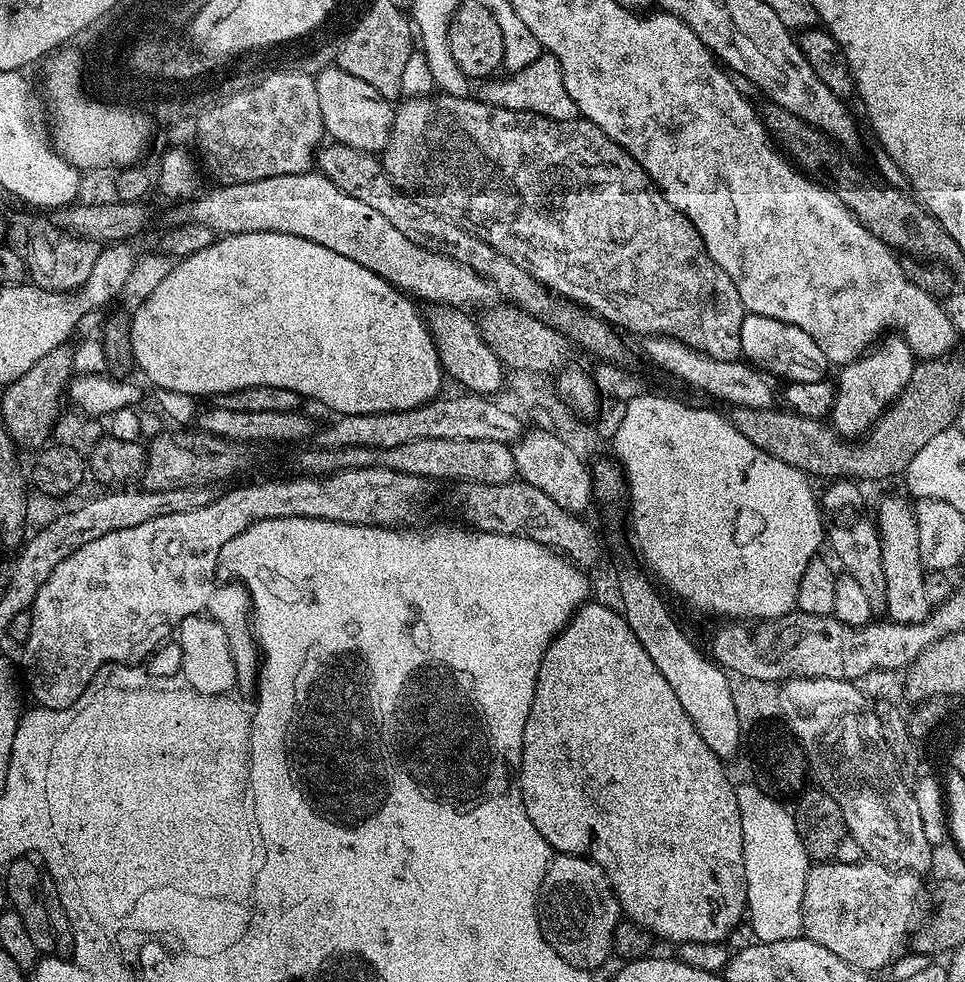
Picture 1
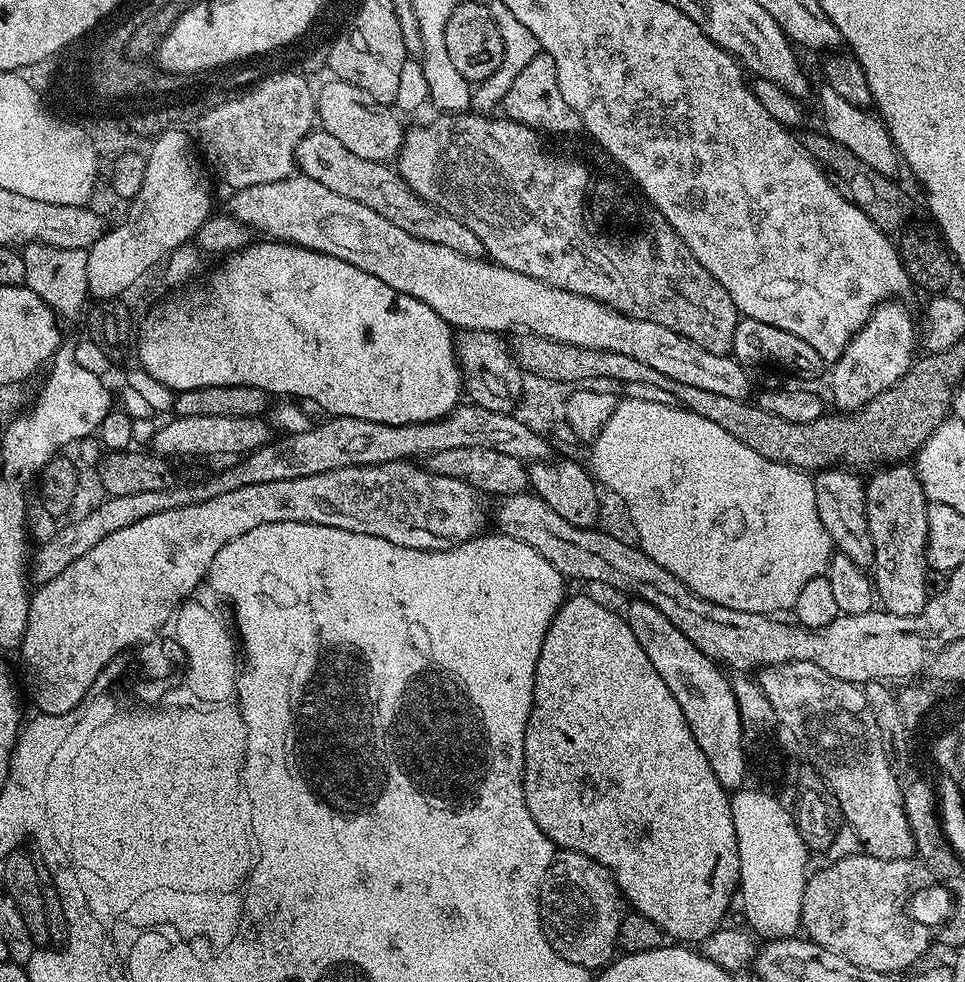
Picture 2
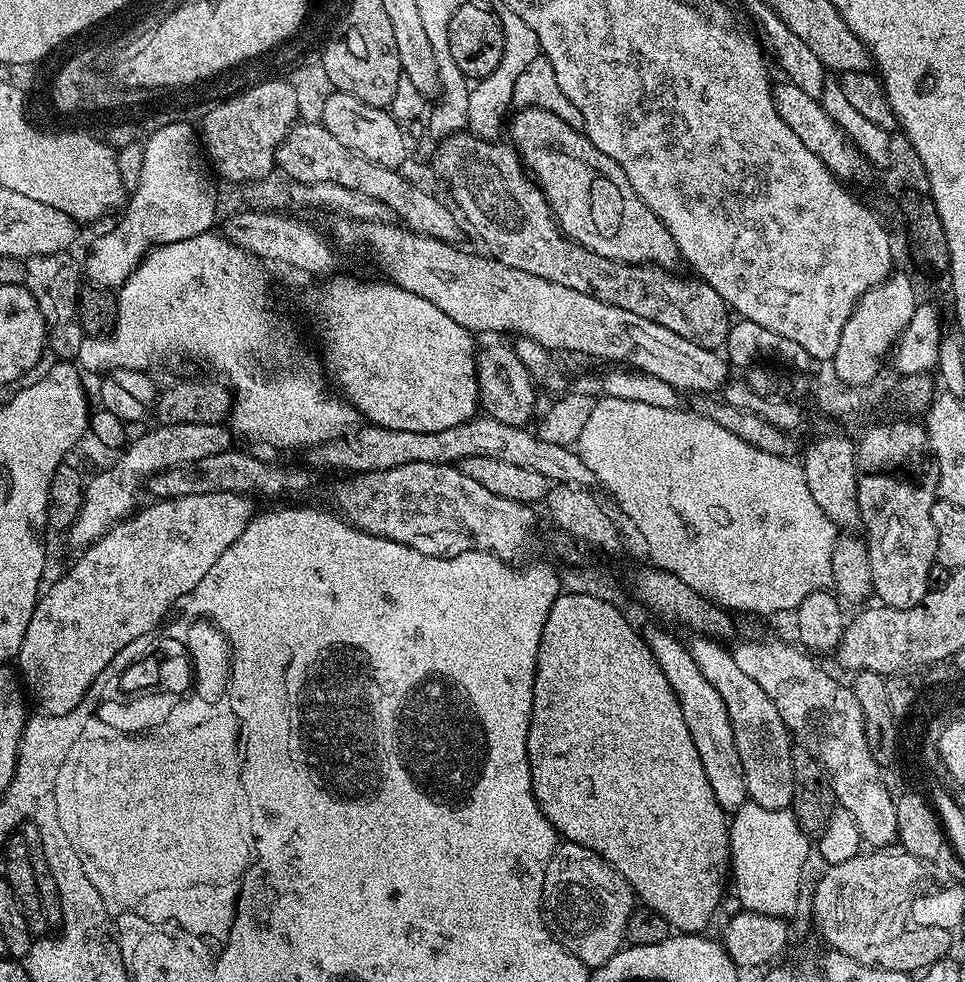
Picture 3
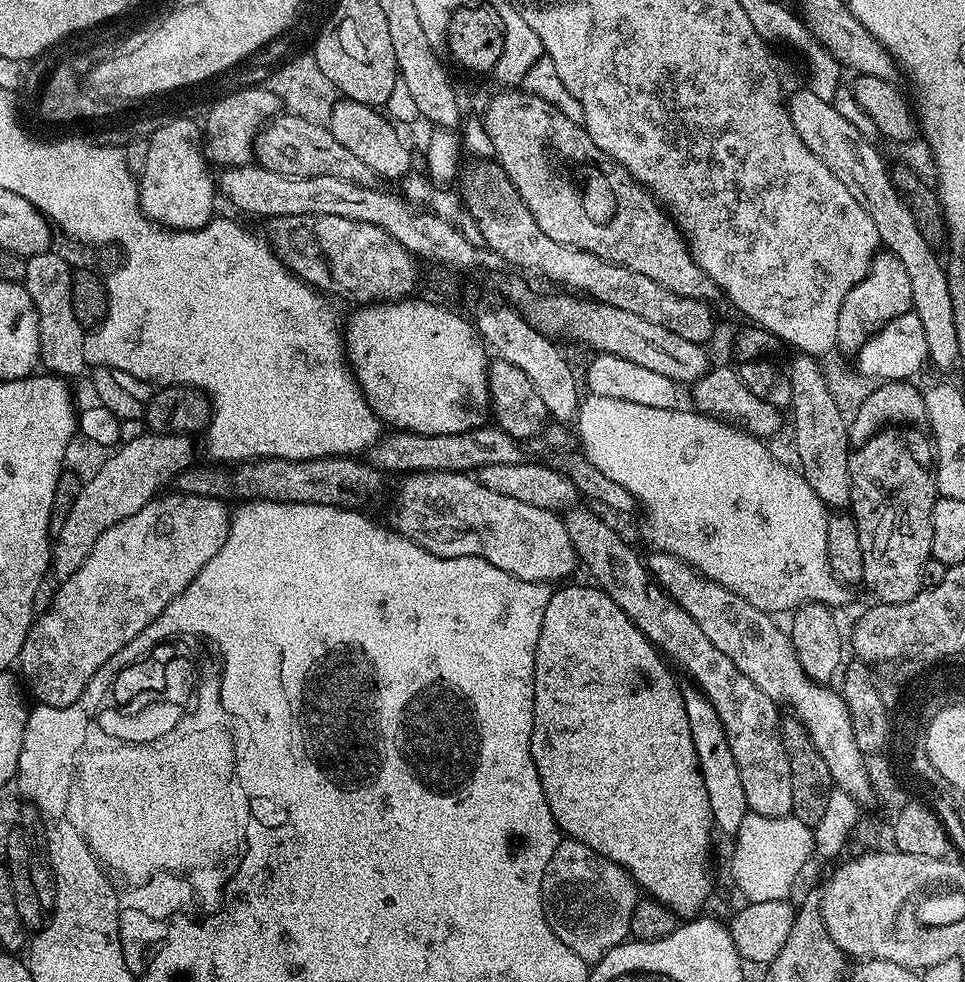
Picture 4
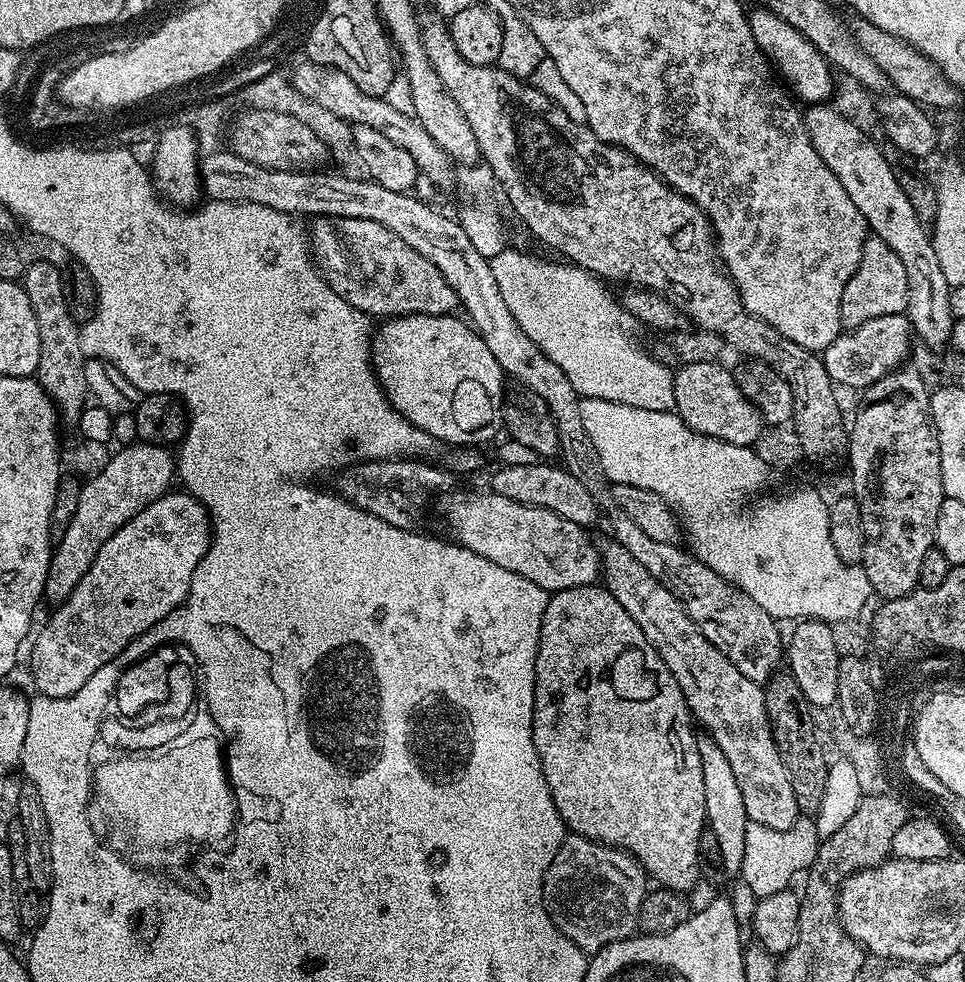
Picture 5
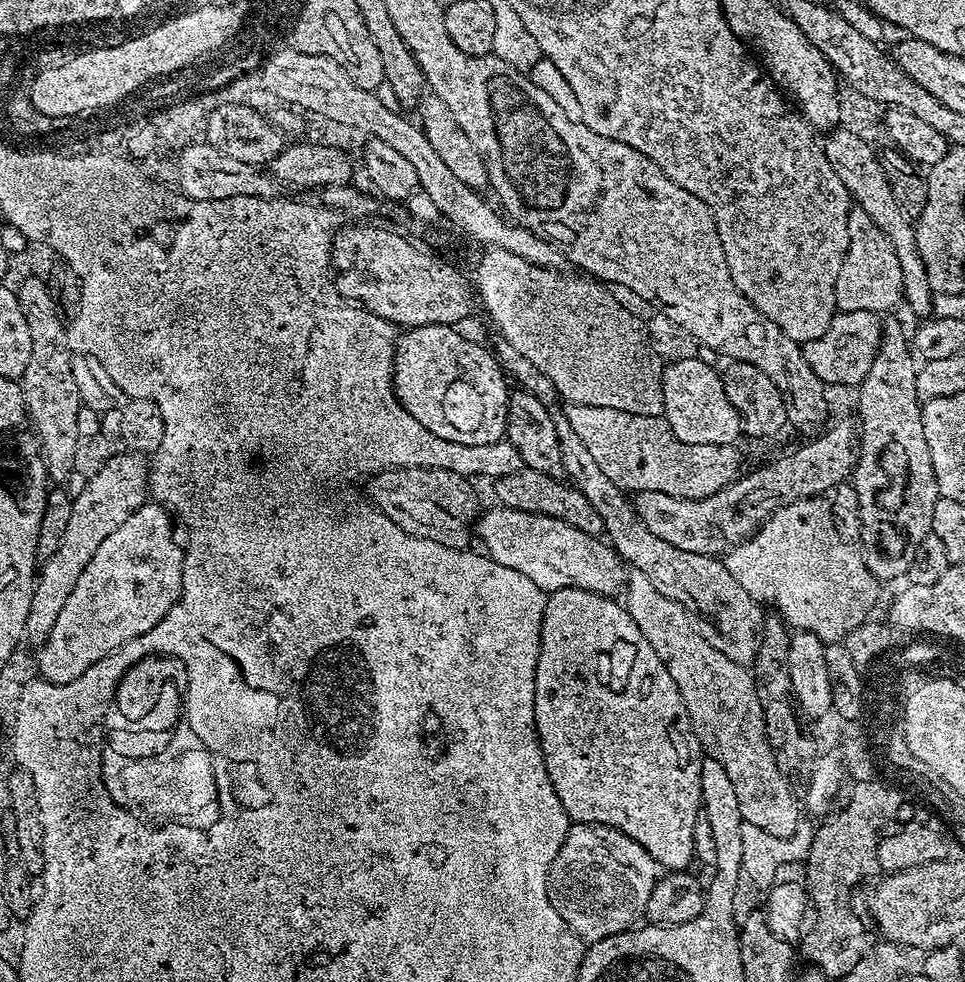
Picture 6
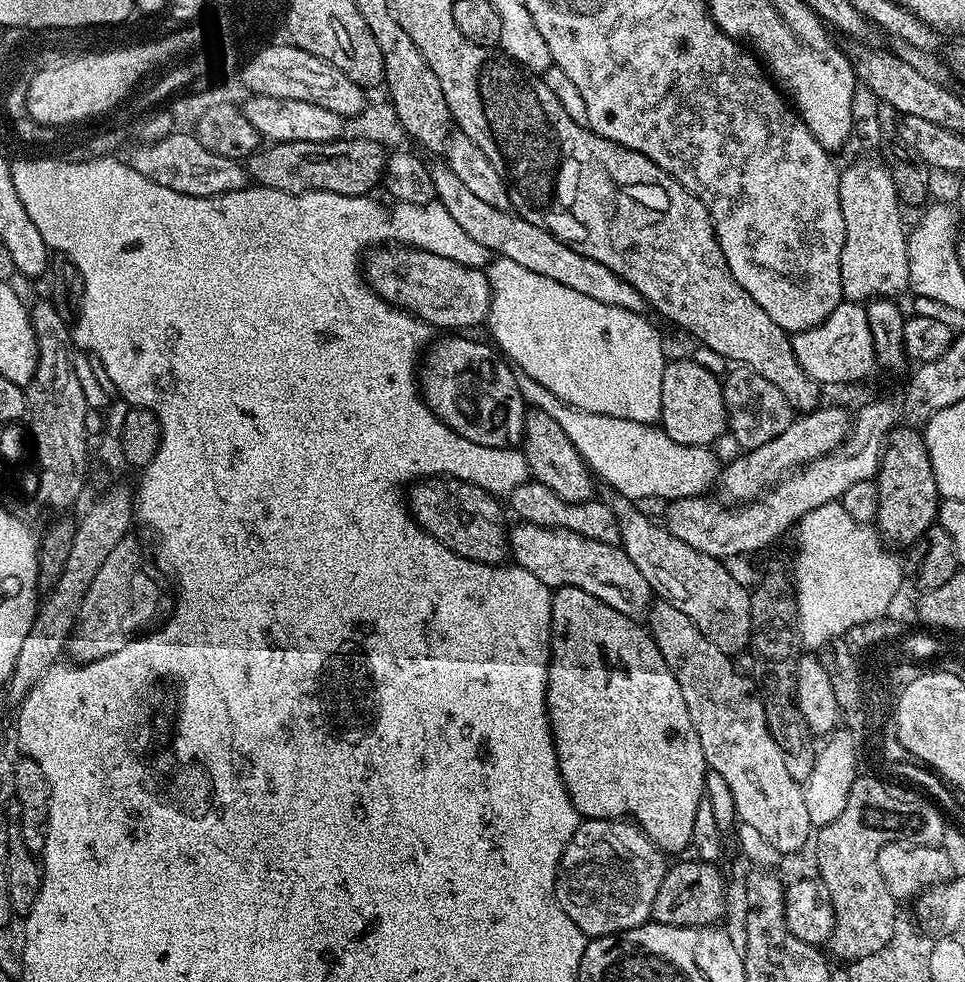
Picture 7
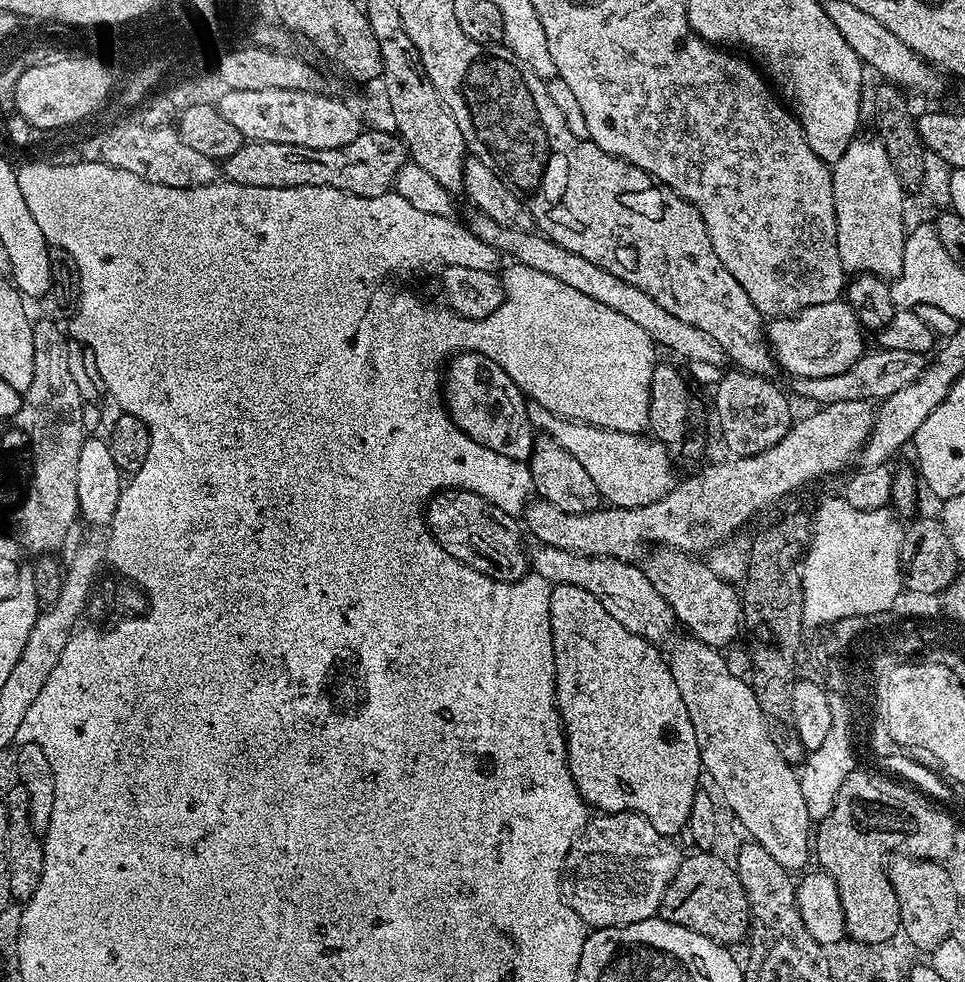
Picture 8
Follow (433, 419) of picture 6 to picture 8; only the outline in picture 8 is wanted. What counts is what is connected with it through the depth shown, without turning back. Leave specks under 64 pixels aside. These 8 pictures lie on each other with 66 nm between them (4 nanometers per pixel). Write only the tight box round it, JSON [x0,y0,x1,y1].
[442,350,534,462]

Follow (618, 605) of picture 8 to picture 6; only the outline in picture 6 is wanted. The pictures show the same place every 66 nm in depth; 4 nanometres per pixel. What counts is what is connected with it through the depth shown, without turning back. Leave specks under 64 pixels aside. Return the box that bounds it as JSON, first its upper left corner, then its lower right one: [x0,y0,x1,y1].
[474,506,626,598]

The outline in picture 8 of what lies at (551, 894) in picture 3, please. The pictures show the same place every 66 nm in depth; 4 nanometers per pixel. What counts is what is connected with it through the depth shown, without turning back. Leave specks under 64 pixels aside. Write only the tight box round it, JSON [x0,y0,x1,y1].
[560,812,682,929]

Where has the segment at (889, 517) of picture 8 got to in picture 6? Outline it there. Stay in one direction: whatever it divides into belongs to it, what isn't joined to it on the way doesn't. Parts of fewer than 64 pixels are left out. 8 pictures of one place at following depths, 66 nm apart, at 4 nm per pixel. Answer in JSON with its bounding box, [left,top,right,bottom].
[723,499,876,642]

